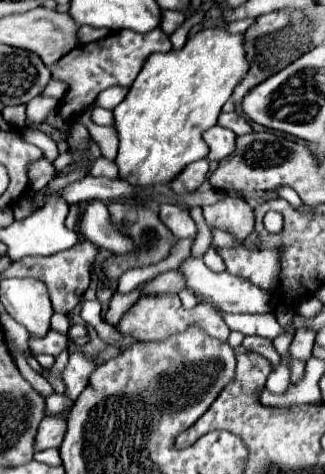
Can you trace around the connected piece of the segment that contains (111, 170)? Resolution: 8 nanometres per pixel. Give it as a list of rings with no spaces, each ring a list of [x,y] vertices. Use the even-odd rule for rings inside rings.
[[[100,157],[98,161],[92,163],[90,175],[94,175],[94,177],[108,177],[108,179],[118,179],[120,177],[118,167],[112,161],[106,161],[104,157]]]

